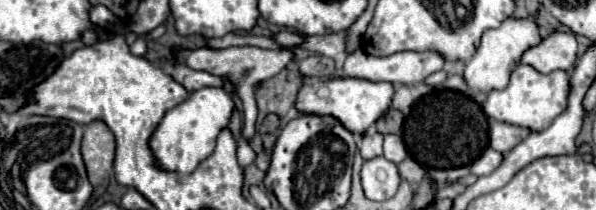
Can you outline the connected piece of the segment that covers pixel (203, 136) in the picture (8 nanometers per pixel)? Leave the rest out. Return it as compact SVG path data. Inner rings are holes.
M201 88L191 92L187 100L167 110L153 136L149 138L149 148L153 152L155 166L165 172L191 174L205 158L213 154L217 136L229 126L233 112L235 102L223 88Z

